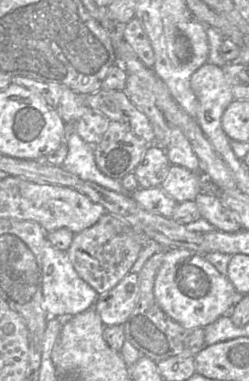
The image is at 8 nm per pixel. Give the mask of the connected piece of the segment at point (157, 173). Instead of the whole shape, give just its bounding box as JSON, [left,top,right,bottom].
[133,146,171,188]

